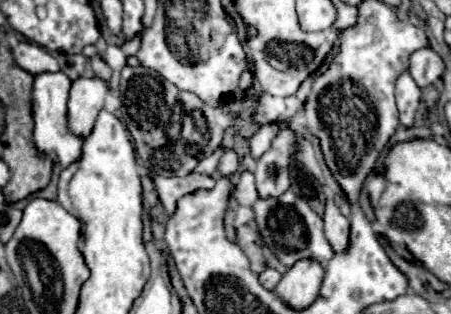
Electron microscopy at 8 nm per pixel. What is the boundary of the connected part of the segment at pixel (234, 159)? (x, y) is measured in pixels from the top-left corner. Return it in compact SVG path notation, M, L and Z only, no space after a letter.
M227 151L219 161L219 173L221 175L233 175L239 167L239 157L235 151Z

